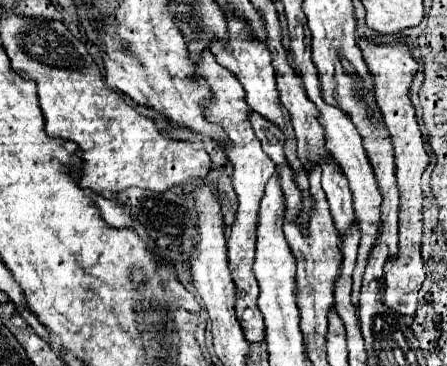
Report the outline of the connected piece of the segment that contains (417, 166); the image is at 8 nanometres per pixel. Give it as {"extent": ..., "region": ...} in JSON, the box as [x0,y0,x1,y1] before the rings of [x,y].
{"extent":[358,39,430,317],"region":[[[358,39],[358,47],[364,53],[364,59],[372,71],[374,79],[374,93],[376,103],[382,111],[384,123],[390,131],[394,151],[396,151],[396,181],[400,191],[400,215],[398,215],[398,257],[388,261],[384,267],[384,279],[386,279],[386,291],[384,291],[384,303],[390,309],[396,309],[400,315],[414,317],[416,303],[418,303],[418,291],[424,283],[424,261],[420,255],[422,247],[422,187],[420,177],[424,169],[430,163],[428,153],[424,151],[424,139],[416,121],[414,105],[410,101],[410,83],[414,75],[418,73],[418,61],[412,57],[410,49],[400,43],[374,43],[368,39]]]}

